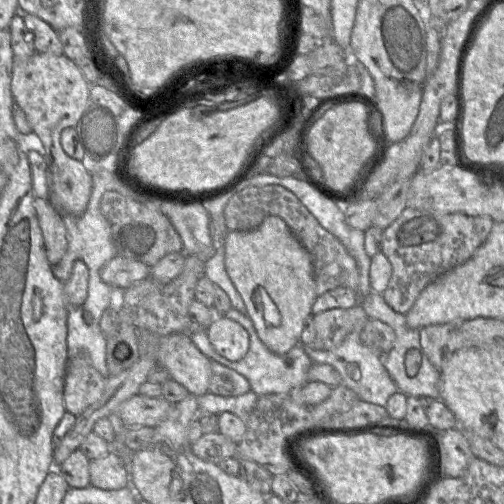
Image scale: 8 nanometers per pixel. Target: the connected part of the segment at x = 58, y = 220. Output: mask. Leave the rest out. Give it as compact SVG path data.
M34 196L33 206L41 229L46 257L56 265L68 248L67 230L60 211L45 198Z

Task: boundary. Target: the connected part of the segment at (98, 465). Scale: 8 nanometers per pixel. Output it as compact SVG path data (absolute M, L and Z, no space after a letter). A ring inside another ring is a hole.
M115 453L90 460L90 485L103 490L118 490L128 484L128 474L122 459Z

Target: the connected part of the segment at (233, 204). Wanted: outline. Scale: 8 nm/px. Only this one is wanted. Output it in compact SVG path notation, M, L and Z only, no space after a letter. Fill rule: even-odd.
M281 185L252 186L237 192L224 209L224 218L229 231L249 231L258 227L266 217L279 216L291 232L309 252L315 280L317 297L325 292L346 286L359 297L359 270L355 259L345 246L329 231L322 227L294 193Z

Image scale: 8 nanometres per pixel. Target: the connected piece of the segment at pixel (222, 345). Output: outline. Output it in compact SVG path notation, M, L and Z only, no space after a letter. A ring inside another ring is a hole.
M225 315L216 316L206 334L214 349L230 361L241 360L249 350L250 339L246 329Z

